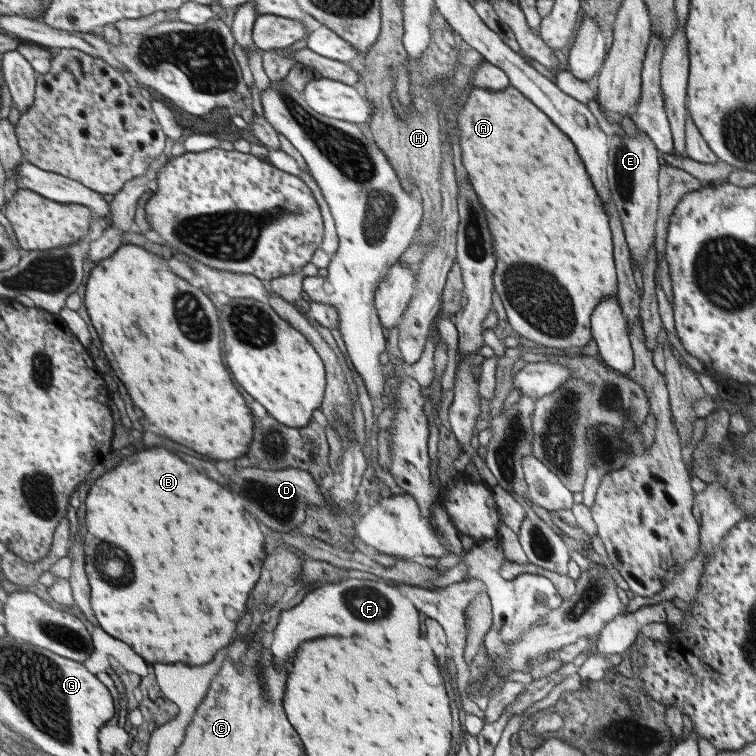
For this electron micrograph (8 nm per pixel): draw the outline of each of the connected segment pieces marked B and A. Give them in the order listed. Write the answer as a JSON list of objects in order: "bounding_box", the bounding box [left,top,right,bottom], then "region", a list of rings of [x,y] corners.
[{"bounding_box":[84,448,265,666],"region":[[[165,448],[133,454],[133,456],[125,458],[115,470],[107,472],[105,478],[101,476],[87,496],[87,534],[84,540],[84,550],[86,571],[90,580],[91,605],[99,618],[102,629],[111,636],[127,642],[137,654],[141,654],[151,664],[155,664],[155,662],[163,662],[163,664],[185,662],[189,666],[201,666],[201,664],[211,662],[219,650],[227,648],[237,632],[237,622],[241,618],[241,612],[245,612],[253,582],[259,576],[261,560],[265,558],[263,536],[243,504],[245,504],[243,498],[235,498],[233,492],[223,488],[219,482],[209,480],[205,474],[197,472],[193,466],[189,466],[187,462],[183,462],[179,456],[171,454]]]},{"bounding_box":[457,85,615,348],"region":[[[510,85],[499,91],[476,87],[466,91],[467,100],[457,114],[461,162],[487,212],[487,224],[491,224],[495,244],[494,290],[499,294],[507,322],[515,335],[524,336],[539,348],[583,346],[589,340],[591,311],[605,296],[615,294],[611,236],[601,200],[573,144],[521,92]]]}]

